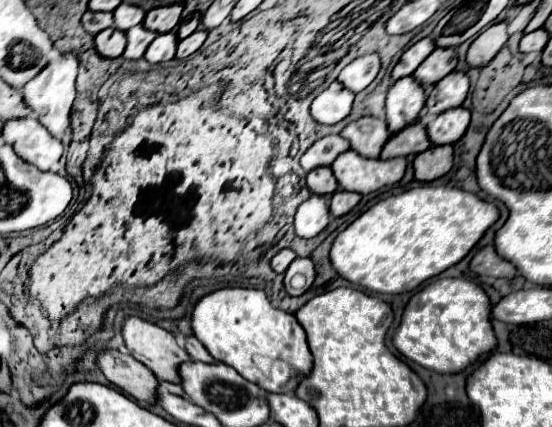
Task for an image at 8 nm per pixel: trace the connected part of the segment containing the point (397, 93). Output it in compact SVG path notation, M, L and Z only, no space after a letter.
M405 76L397 80L387 94L387 124L389 132L397 132L403 124L411 124L419 118L425 106L425 90L413 76Z

